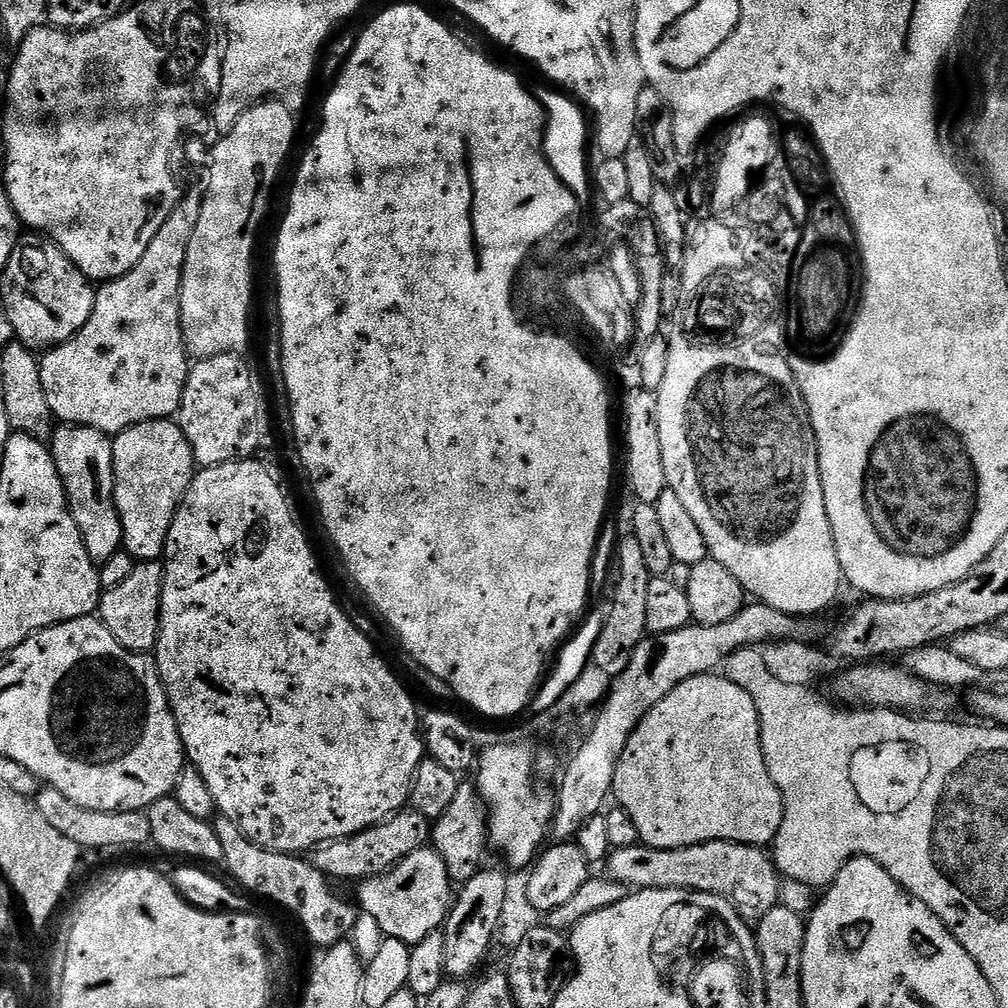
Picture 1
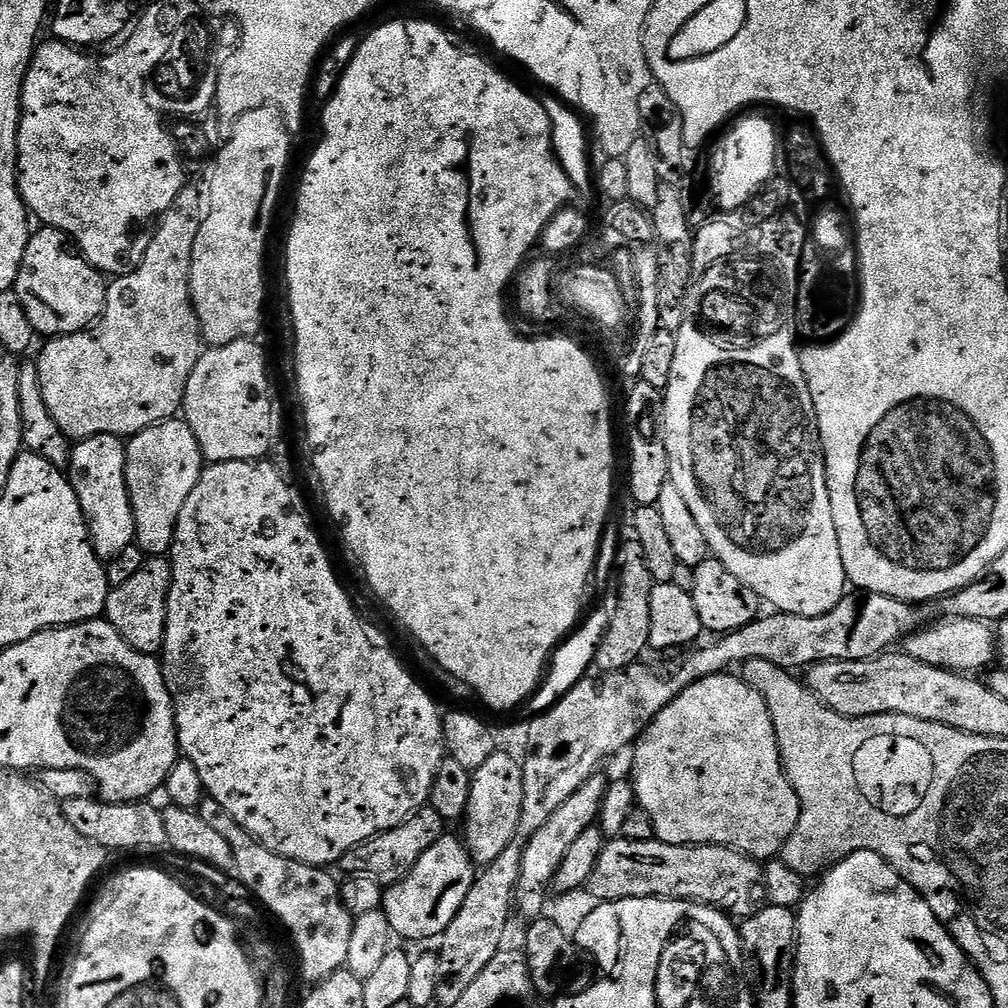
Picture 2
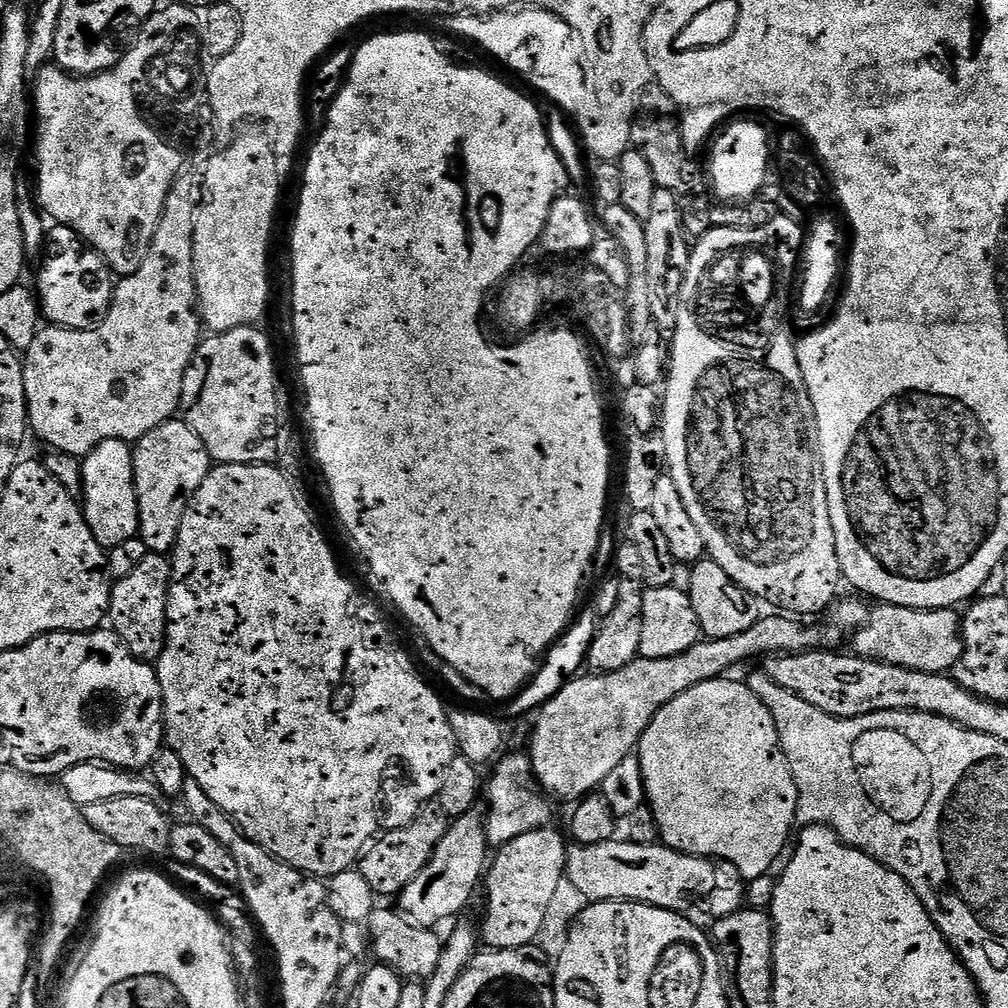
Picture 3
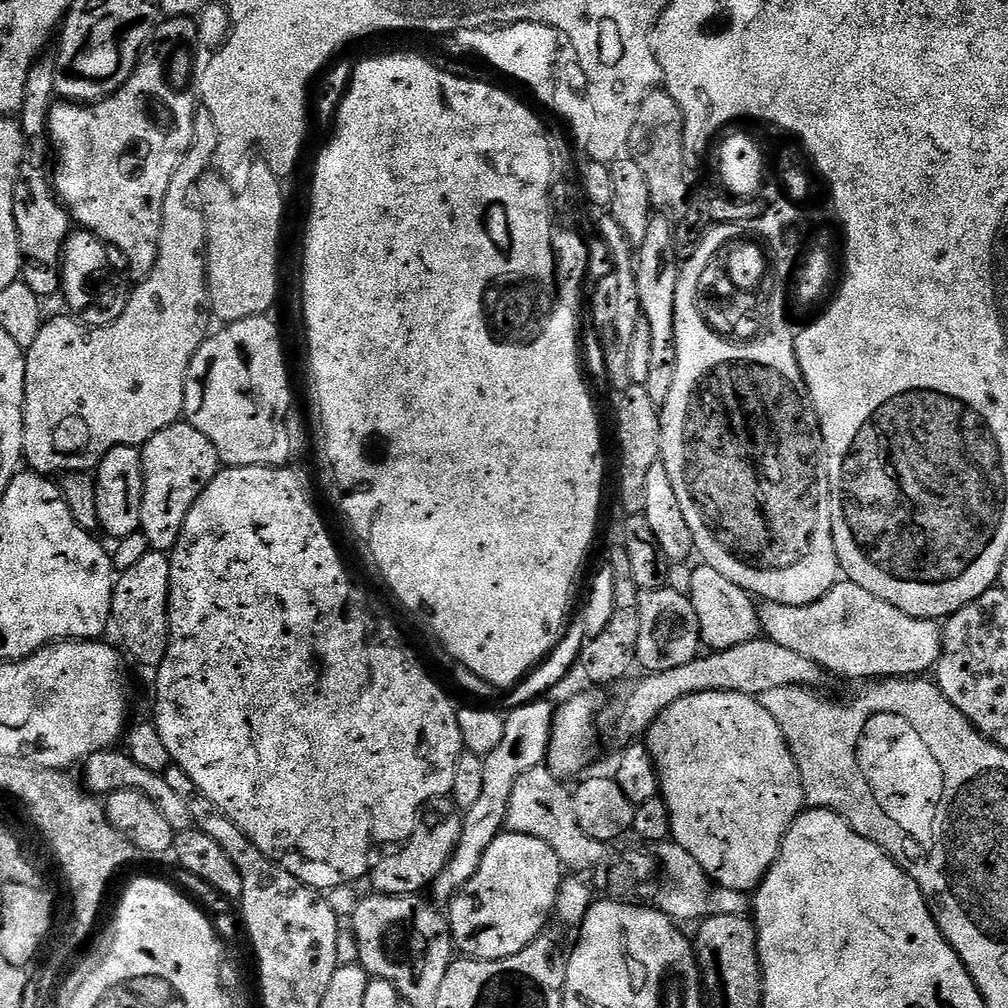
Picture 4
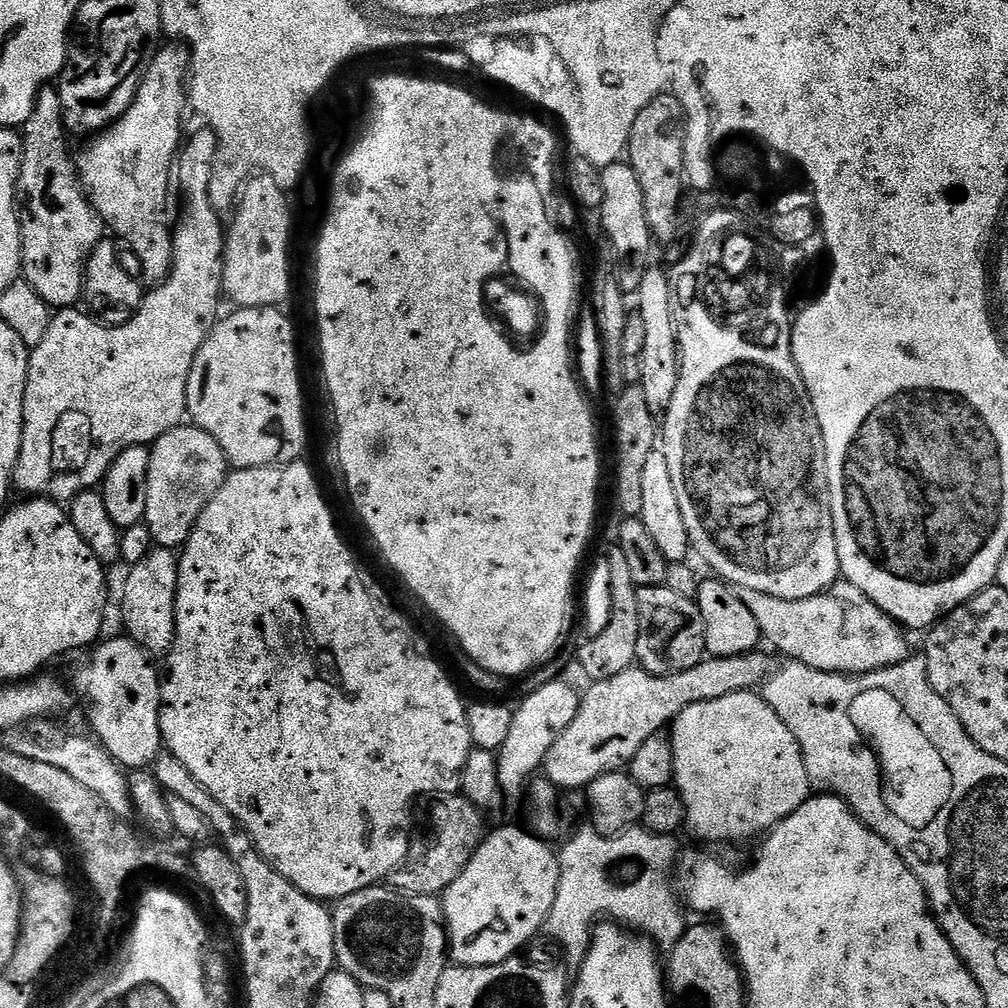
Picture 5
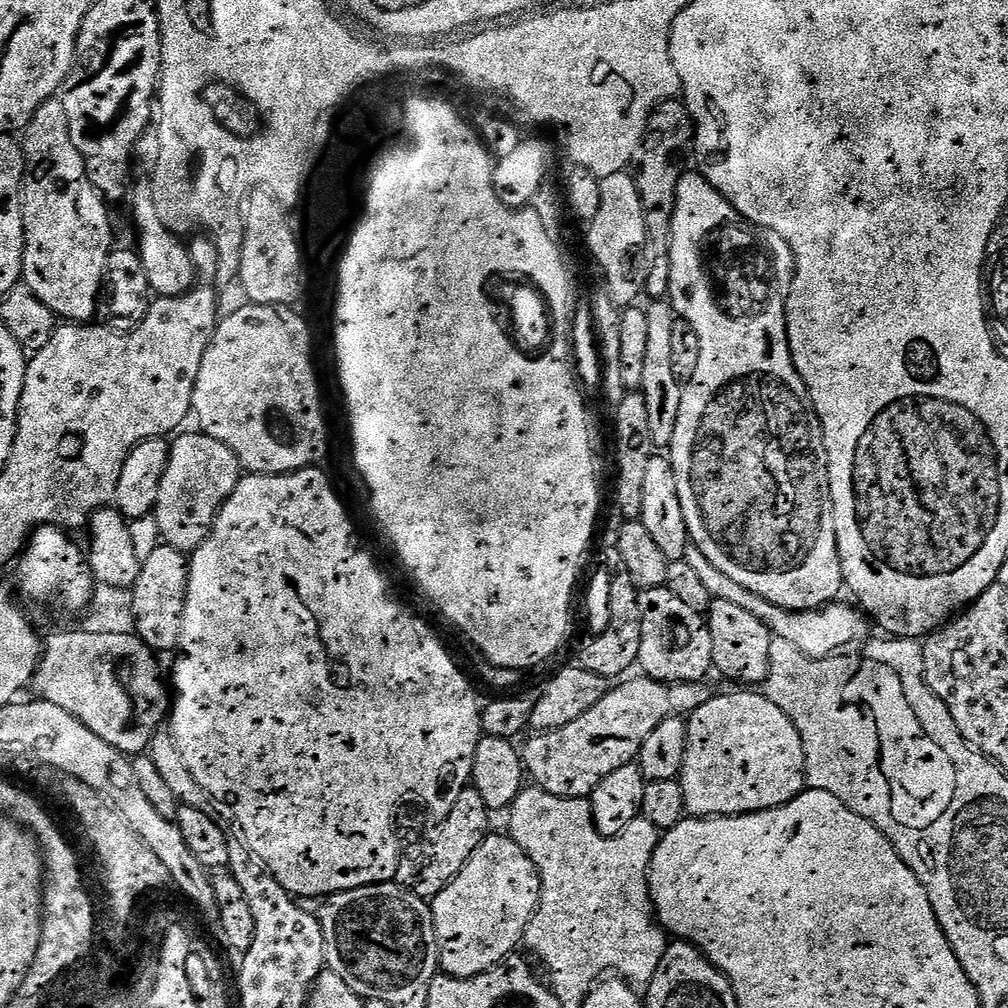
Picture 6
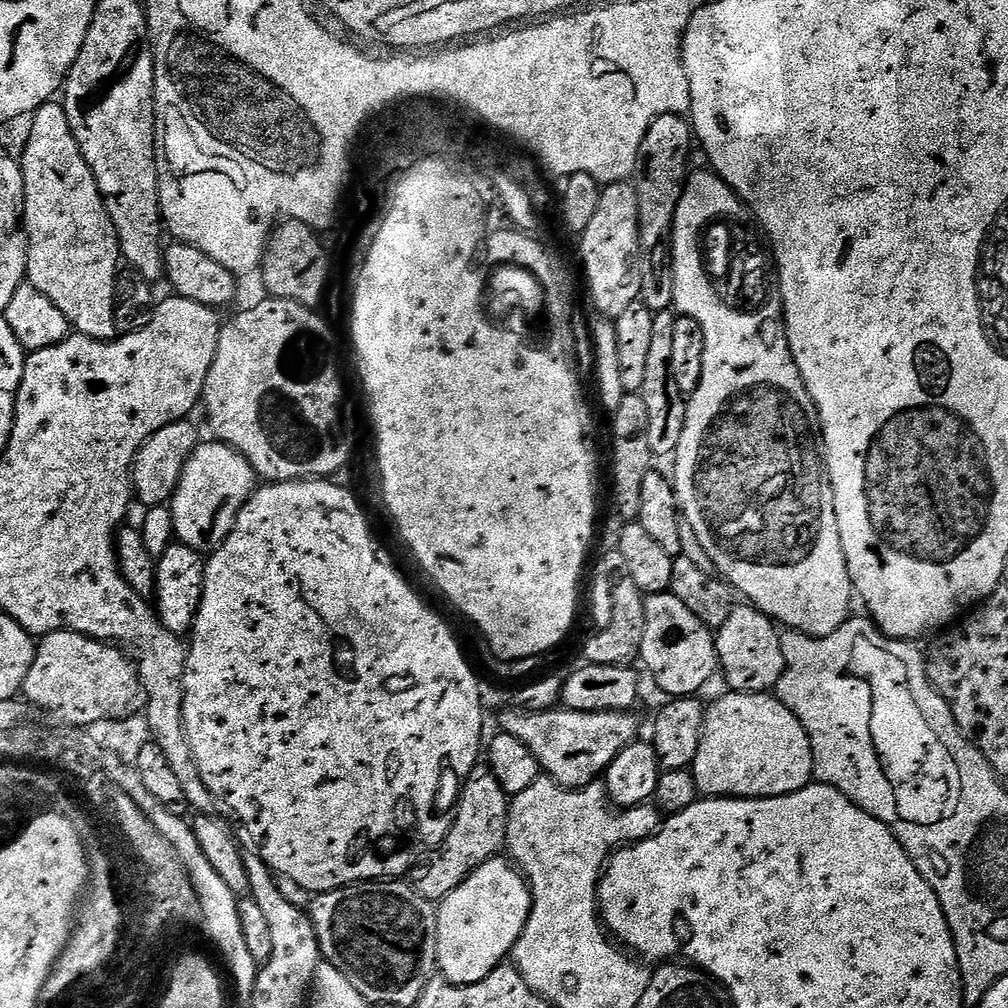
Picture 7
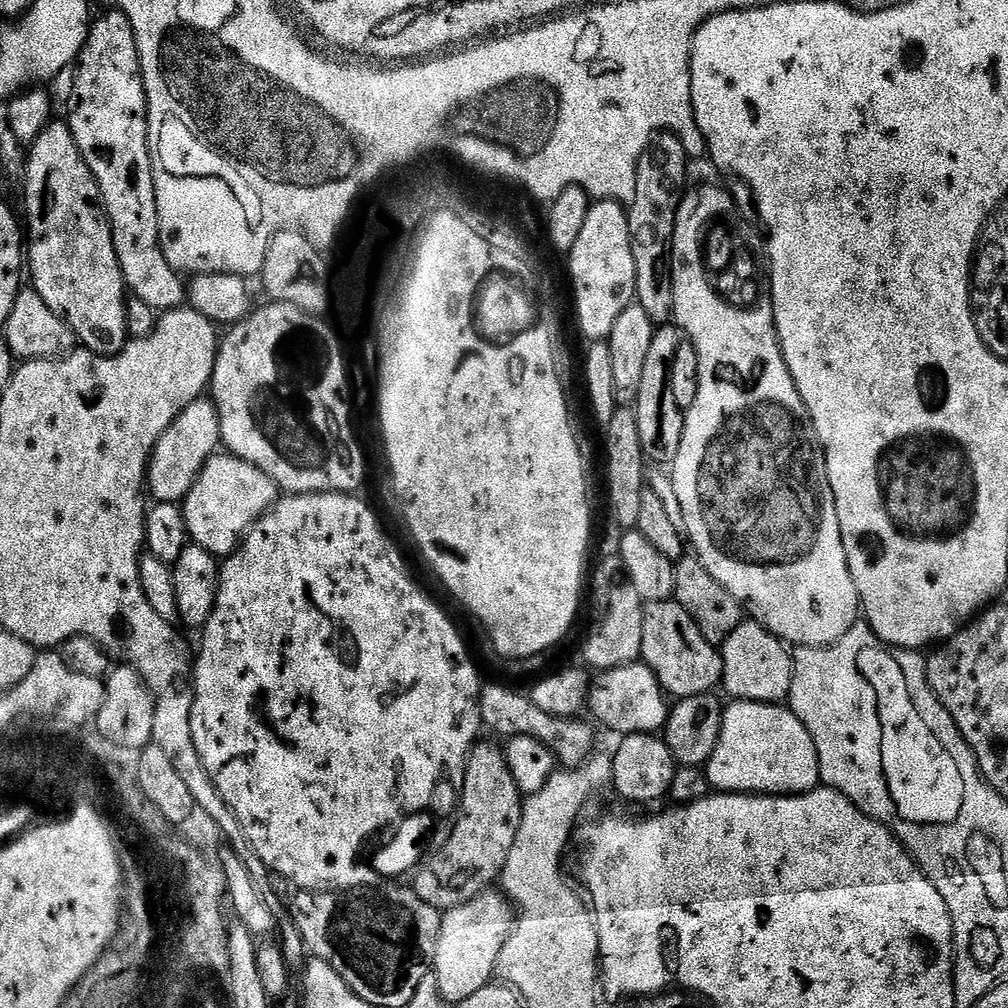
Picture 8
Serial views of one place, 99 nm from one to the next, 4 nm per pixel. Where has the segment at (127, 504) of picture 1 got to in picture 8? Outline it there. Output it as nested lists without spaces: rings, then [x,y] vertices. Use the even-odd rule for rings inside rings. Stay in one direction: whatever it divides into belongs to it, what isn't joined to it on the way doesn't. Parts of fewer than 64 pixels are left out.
[[[231,454],[211,456],[206,462],[202,474],[196,479],[190,494],[182,501],[189,541],[202,546],[202,550],[206,550],[211,556],[230,557],[236,553],[236,549],[240,547],[244,537],[248,535],[248,529],[266,515],[268,509],[276,503],[277,499],[276,483],[262,470],[258,470],[258,466]]]

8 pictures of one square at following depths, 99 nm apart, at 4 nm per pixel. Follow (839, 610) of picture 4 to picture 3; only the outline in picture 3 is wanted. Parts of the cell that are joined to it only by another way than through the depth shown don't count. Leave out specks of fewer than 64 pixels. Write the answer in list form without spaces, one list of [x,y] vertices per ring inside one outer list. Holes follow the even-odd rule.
[[[879,602],[871,606],[873,608],[868,609],[864,604],[844,604],[840,608],[841,618],[856,624],[856,633],[852,636],[855,655],[923,672],[948,674],[955,669],[964,649],[959,611],[951,608],[903,608]]]

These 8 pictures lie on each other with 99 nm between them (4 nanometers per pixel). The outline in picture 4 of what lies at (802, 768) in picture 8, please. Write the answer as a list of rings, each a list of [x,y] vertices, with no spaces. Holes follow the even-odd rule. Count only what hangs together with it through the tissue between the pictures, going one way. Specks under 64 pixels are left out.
[[[703,692],[669,706],[648,729],[646,743],[660,779],[659,795],[670,810],[674,843],[689,852],[704,873],[723,888],[746,893],[759,888],[778,856],[782,838],[806,808],[800,771],[778,722],[770,718],[757,697]]]

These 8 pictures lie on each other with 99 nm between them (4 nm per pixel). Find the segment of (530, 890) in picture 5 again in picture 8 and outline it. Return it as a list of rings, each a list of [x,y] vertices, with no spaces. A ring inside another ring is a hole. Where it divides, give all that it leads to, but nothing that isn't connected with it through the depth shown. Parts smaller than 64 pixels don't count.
[[[482,892],[470,902],[452,908],[440,917],[434,975],[442,998],[453,1006],[493,983],[502,946],[506,946],[514,923],[514,908],[509,897],[497,892]]]

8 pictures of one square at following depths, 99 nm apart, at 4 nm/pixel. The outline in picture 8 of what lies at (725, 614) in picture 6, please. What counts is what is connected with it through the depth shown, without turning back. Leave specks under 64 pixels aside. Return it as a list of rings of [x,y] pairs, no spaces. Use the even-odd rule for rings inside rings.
[[[745,622],[726,638],[722,645],[724,658],[724,678],[722,681],[723,691],[729,692],[732,700],[749,700],[759,704],[780,704],[787,701],[790,694],[790,682],[792,681],[793,653],[786,647],[784,641],[774,635],[768,629],[755,622]]]

